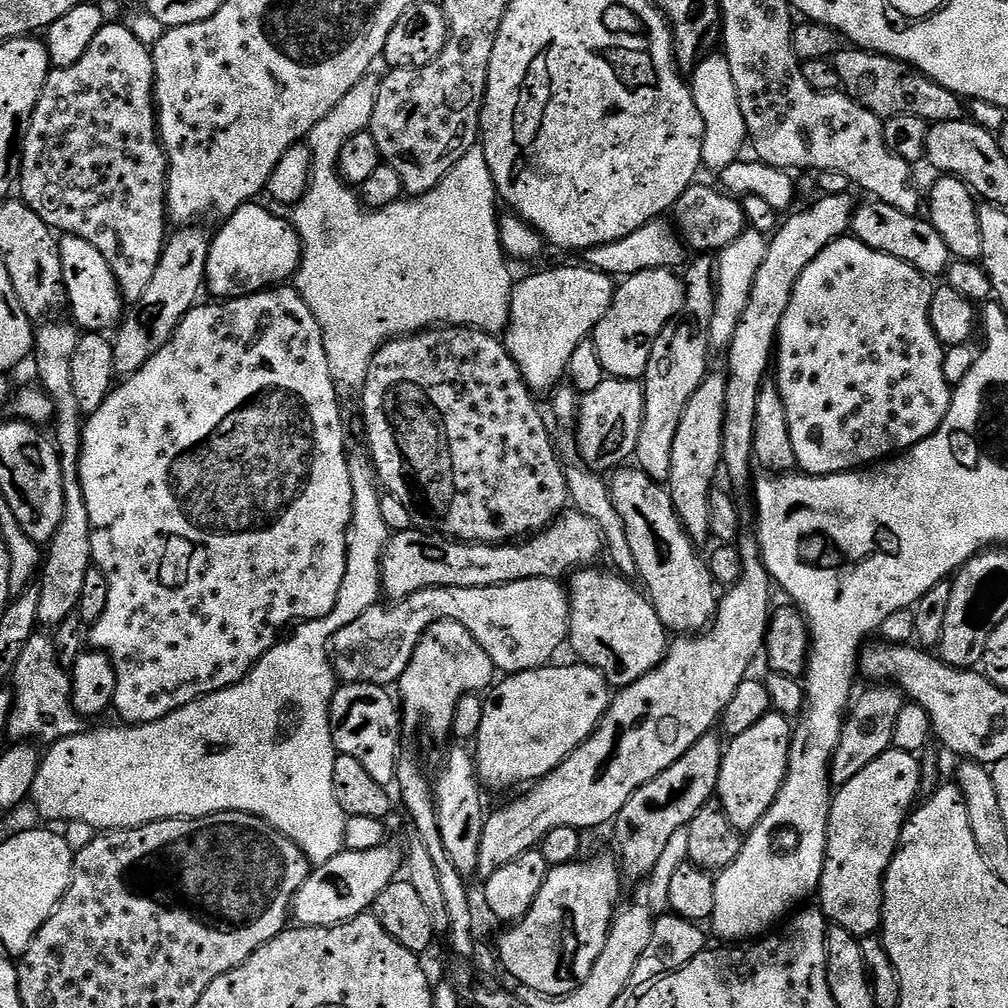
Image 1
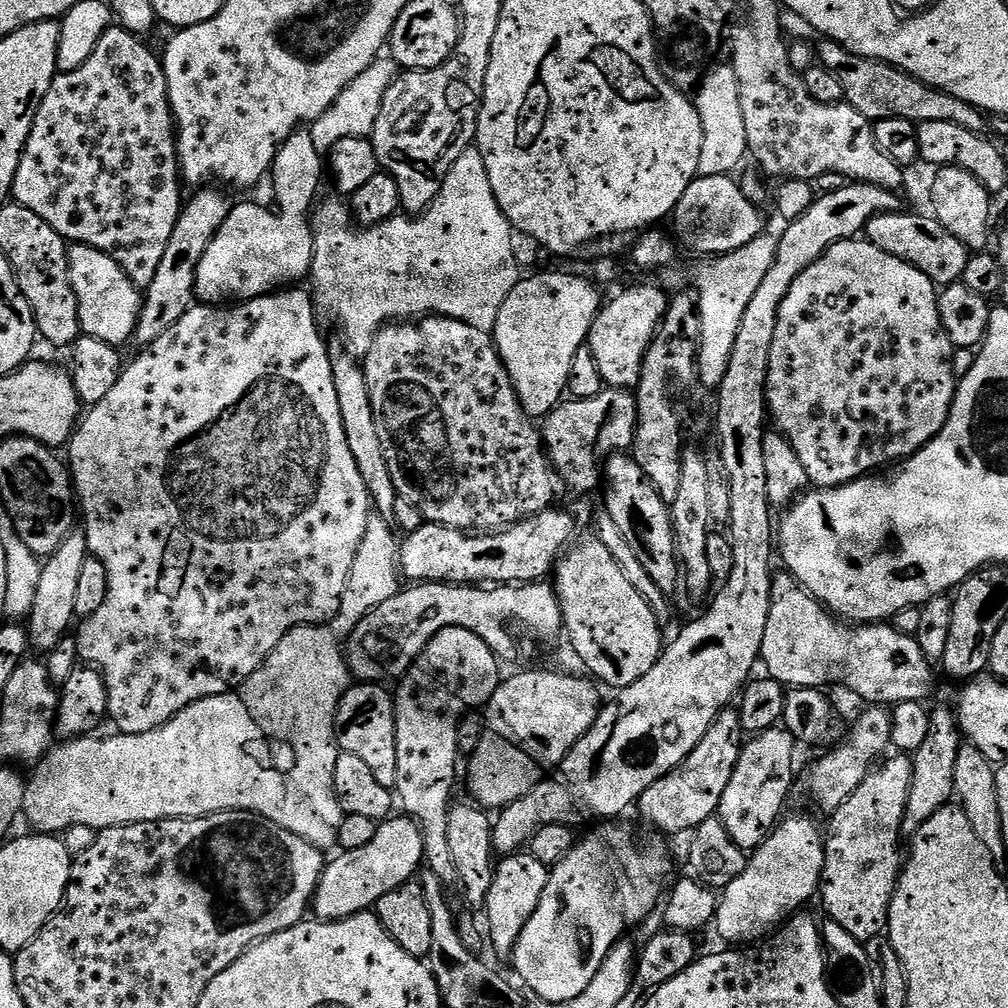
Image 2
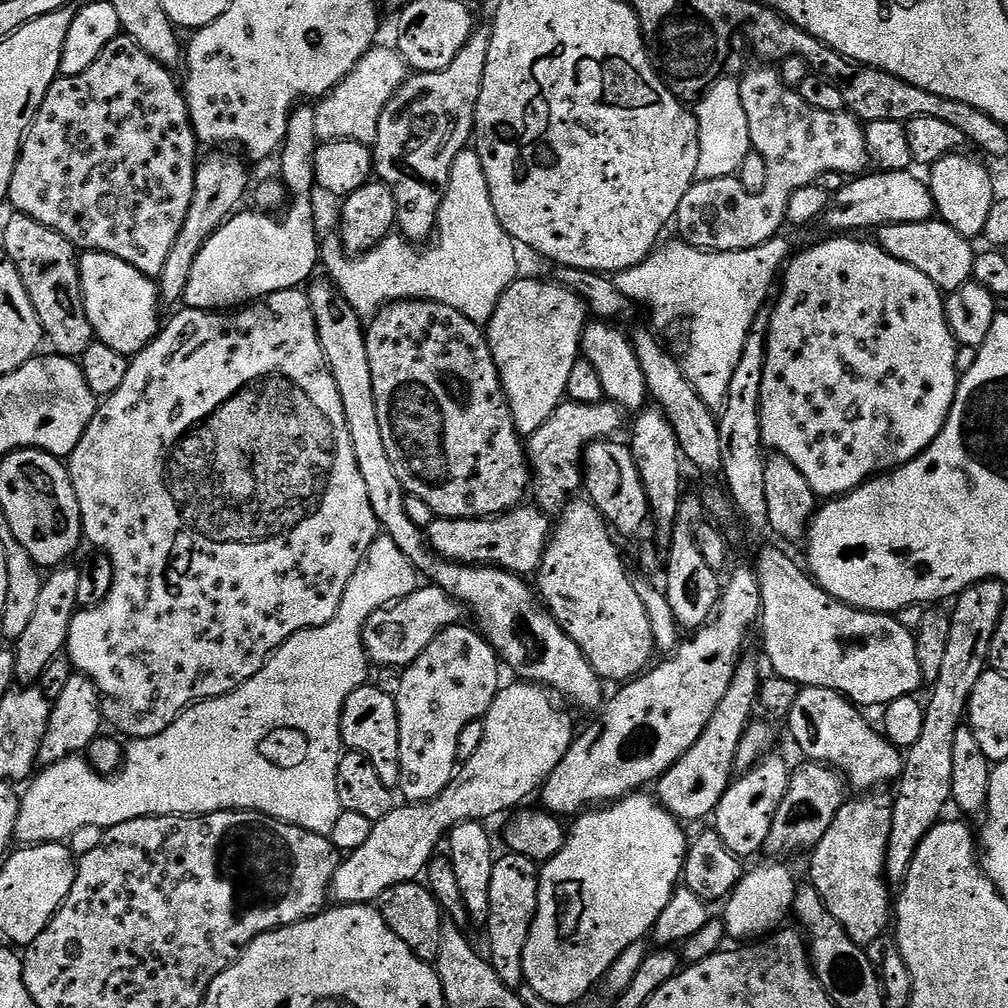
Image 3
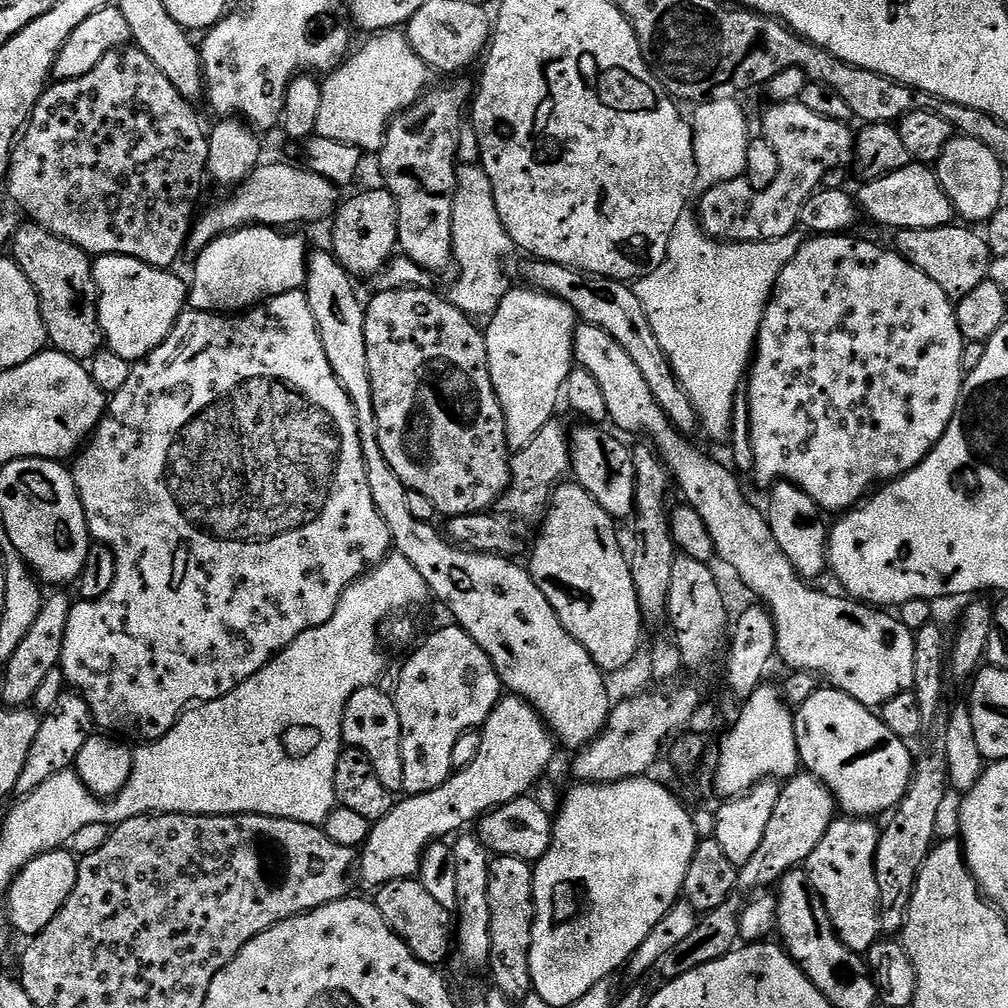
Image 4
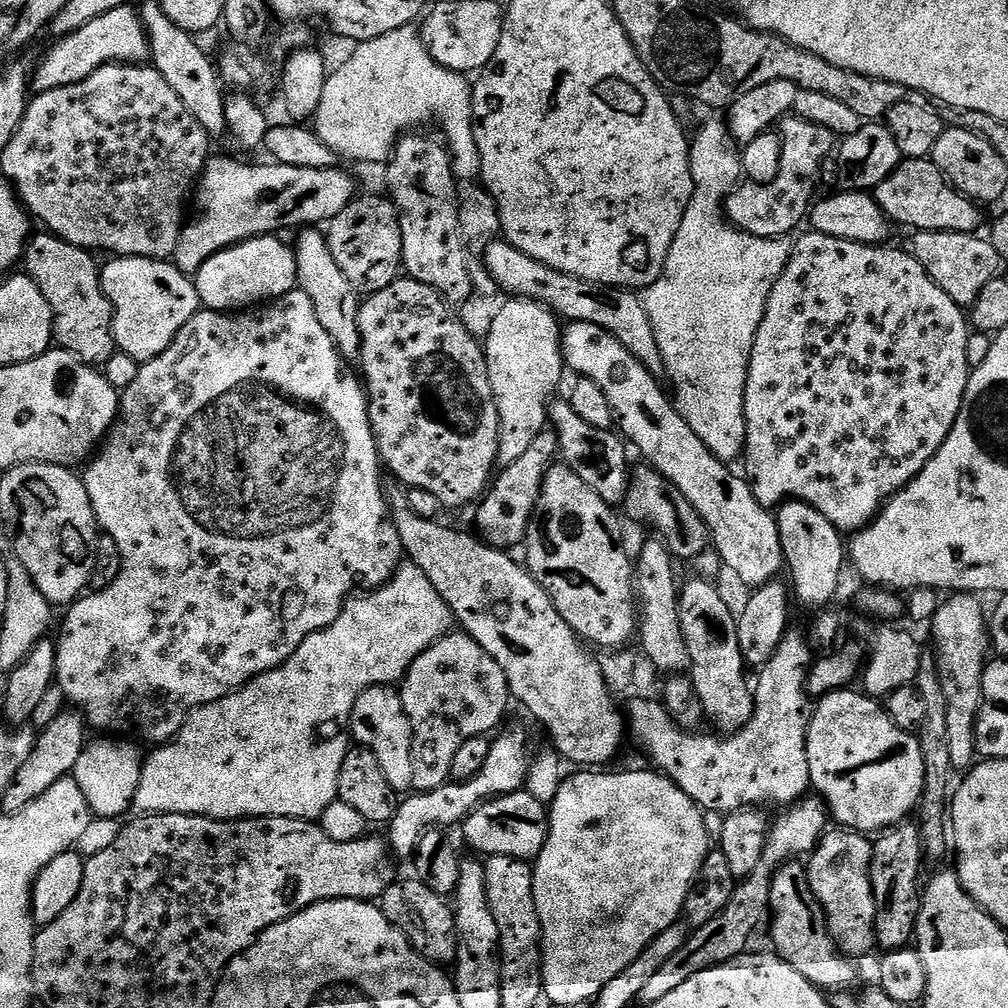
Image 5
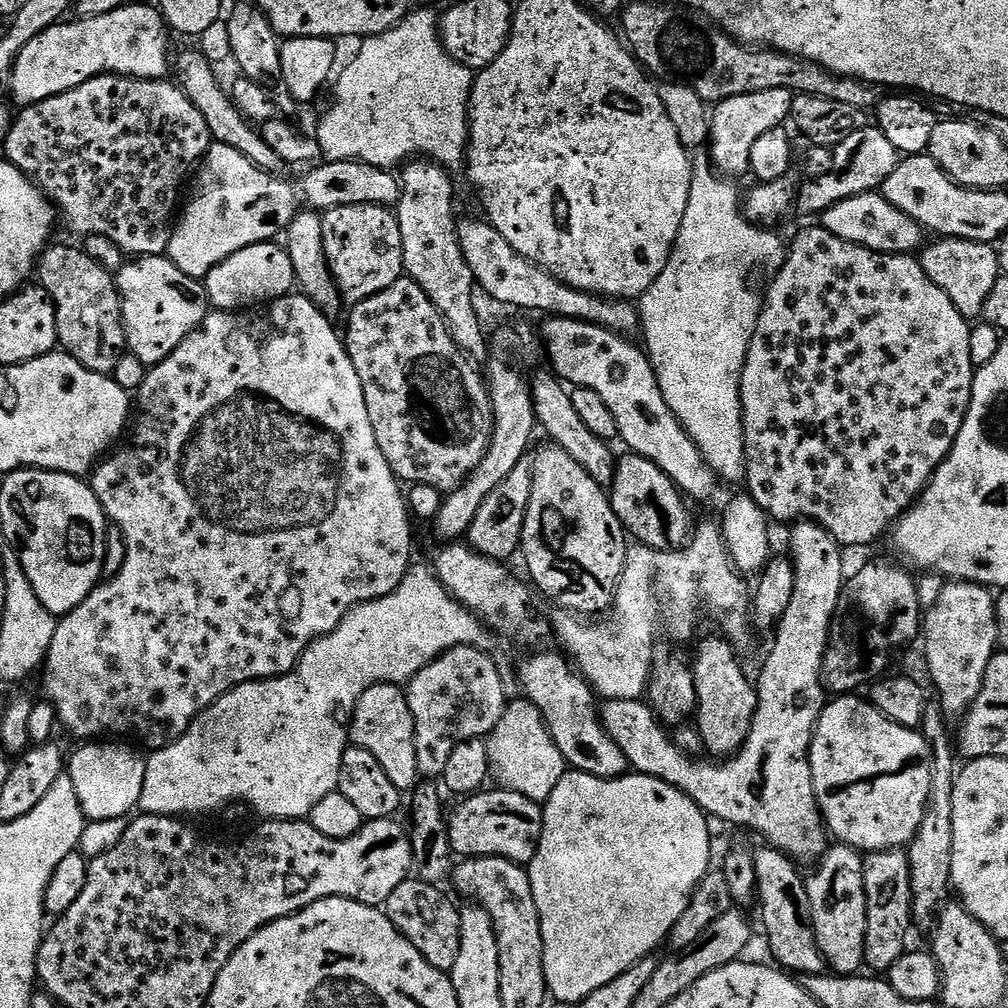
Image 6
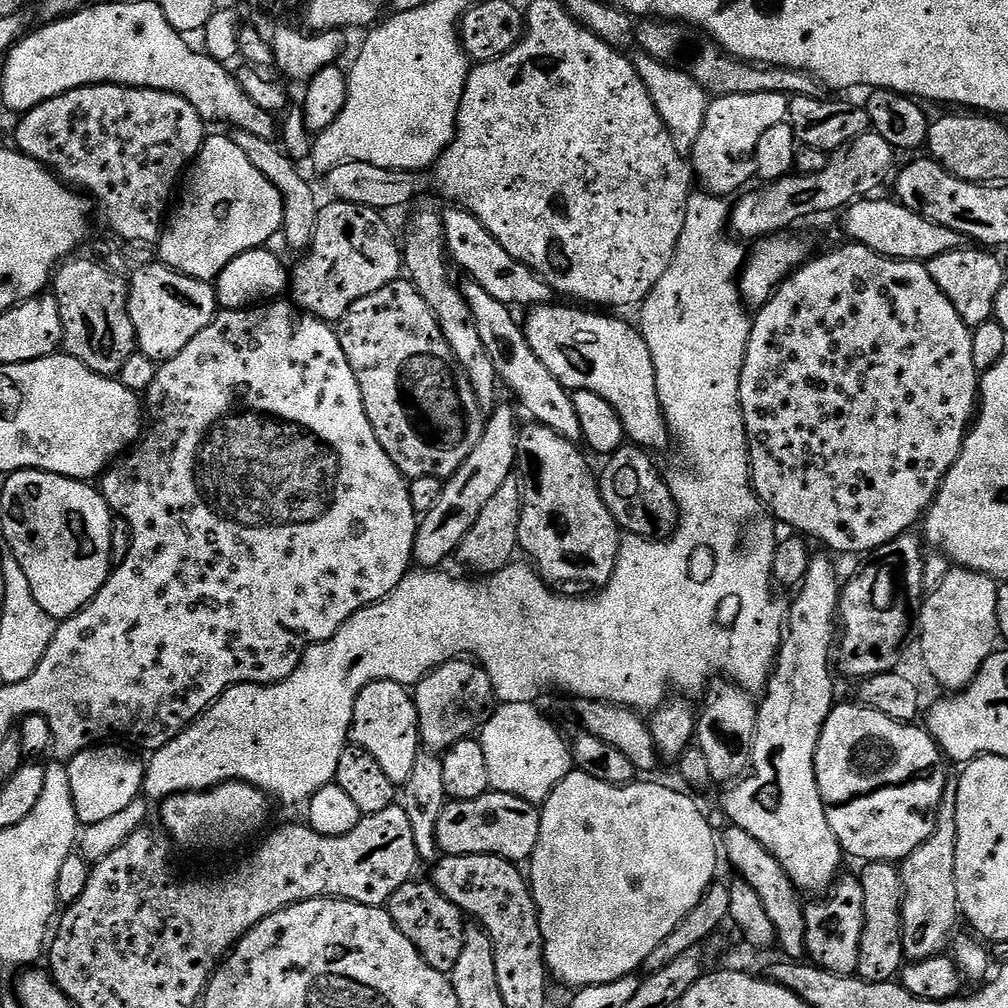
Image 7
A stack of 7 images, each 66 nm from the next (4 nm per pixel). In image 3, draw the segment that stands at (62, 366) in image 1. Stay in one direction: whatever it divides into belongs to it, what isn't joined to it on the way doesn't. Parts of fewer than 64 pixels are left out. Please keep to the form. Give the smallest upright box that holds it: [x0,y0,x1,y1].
[14,566,79,686]

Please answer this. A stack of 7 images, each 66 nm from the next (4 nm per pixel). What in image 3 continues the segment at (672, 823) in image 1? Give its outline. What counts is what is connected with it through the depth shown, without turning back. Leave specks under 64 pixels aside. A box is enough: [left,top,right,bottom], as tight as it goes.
[655,659,762,822]

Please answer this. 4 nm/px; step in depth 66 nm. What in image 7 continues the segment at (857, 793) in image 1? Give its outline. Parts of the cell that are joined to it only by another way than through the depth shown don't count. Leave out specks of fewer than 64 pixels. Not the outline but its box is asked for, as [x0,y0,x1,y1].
[804,875,864,976]

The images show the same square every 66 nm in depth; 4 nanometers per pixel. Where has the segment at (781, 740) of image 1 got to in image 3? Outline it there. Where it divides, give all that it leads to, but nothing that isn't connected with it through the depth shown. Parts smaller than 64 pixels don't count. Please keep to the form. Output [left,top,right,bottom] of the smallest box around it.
[714,755,790,858]

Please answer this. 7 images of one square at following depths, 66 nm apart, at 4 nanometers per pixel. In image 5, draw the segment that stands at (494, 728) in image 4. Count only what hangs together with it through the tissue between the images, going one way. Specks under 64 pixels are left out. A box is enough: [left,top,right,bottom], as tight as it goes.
[386,732,530,857]

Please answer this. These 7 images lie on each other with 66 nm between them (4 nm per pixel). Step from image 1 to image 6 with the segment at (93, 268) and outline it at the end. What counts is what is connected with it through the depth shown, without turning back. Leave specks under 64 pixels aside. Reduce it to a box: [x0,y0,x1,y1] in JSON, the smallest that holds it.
[115,255,208,366]

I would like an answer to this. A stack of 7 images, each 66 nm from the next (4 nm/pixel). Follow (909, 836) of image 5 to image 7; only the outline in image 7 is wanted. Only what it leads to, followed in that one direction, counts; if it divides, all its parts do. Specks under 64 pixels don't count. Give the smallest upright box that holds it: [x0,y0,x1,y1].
[856,860,906,984]

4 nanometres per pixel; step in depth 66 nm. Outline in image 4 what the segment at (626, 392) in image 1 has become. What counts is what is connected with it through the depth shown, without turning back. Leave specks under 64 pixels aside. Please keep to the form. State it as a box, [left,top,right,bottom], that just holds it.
[498,419,572,522]

